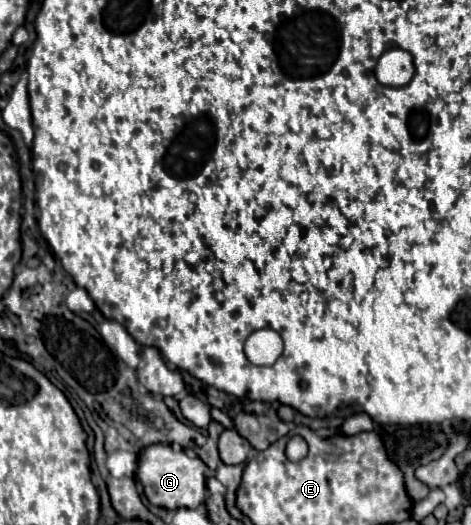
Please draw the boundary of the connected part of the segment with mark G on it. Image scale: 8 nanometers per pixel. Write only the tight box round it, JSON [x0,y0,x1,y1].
[135,444,209,508]

